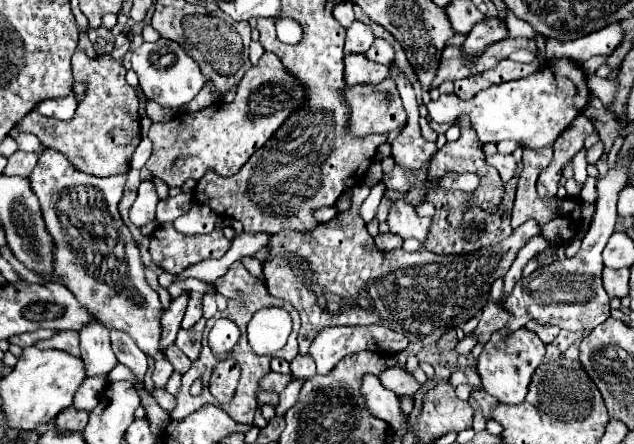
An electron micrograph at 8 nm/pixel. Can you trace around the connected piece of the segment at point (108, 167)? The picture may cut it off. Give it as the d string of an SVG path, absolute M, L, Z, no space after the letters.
M79 49L73 54L71 65L74 81L86 84L86 95L80 99L76 115L70 121L58 121L32 111L16 125L16 129L36 135L42 147L60 151L78 171L96 177L126 173L130 169L134 149L140 143L140 115L138 97L124 79L124 65L114 61L110 55L89 58Z

